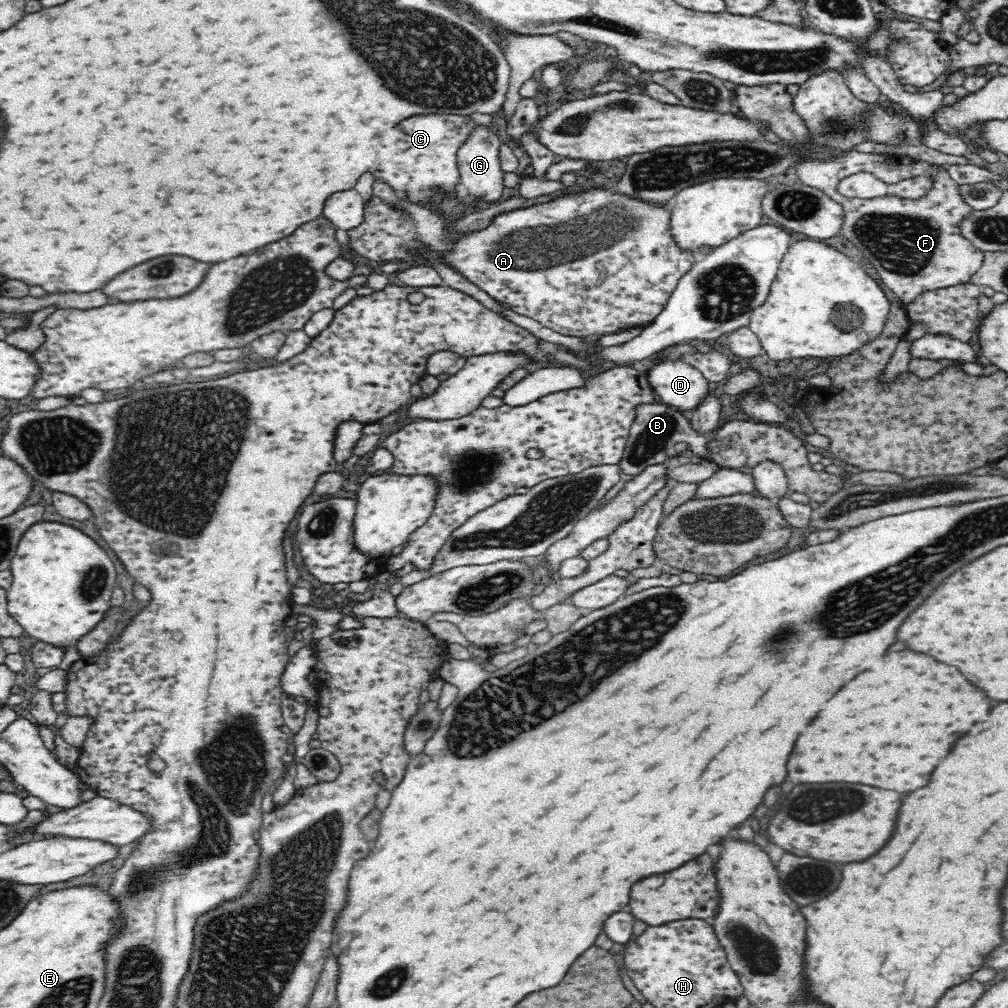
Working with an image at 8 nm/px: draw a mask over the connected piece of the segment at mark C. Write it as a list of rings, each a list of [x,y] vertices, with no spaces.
[[[458,114],[410,116],[380,136],[378,160],[372,164],[369,172],[377,180],[387,182],[412,203],[430,201],[434,188],[443,188],[444,193],[452,193],[460,182],[457,151],[471,134],[474,124],[472,117]]]

